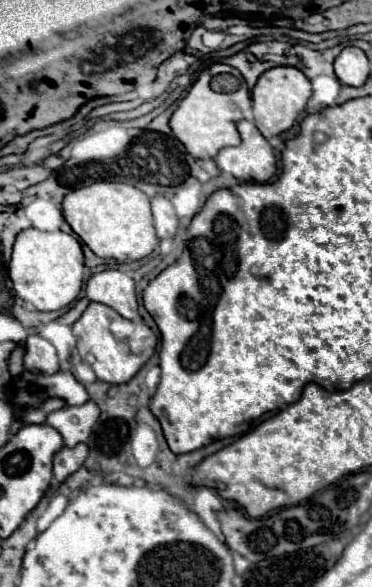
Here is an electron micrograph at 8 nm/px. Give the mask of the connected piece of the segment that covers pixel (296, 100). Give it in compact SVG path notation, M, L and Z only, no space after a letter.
M274 67L262 73L254 91L251 92L254 123L260 129L260 133L266 139L270 139L274 135L288 131L296 123L298 115L304 111L310 95L312 95L310 79L296 67Z

